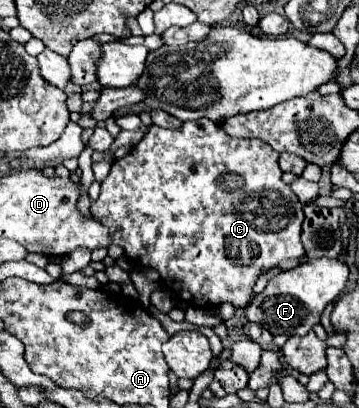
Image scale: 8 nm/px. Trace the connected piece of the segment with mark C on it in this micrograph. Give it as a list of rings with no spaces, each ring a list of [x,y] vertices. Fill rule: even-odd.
[[[198,118],[194,122],[182,124],[178,130],[164,130],[158,126],[150,126],[150,130],[142,136],[142,140],[132,148],[132,152],[120,160],[116,160],[110,168],[110,174],[102,182],[100,188],[100,198],[90,206],[90,212],[102,226],[106,226],[114,238],[114,244],[124,248],[126,258],[144,268],[152,268],[160,274],[162,282],[174,290],[174,294],[192,306],[198,308],[210,308],[210,306],[220,306],[224,302],[230,302],[236,310],[244,310],[250,304],[250,298],[254,298],[254,284],[258,276],[274,266],[278,266],[284,260],[298,260],[304,254],[304,246],[300,242],[300,226],[304,220],[302,208],[304,204],[298,202],[296,194],[290,190],[288,184],[280,180],[282,170],[278,166],[278,152],[270,150],[266,142],[258,140],[248,140],[248,138],[230,138],[218,122],[210,122],[208,118]]]

